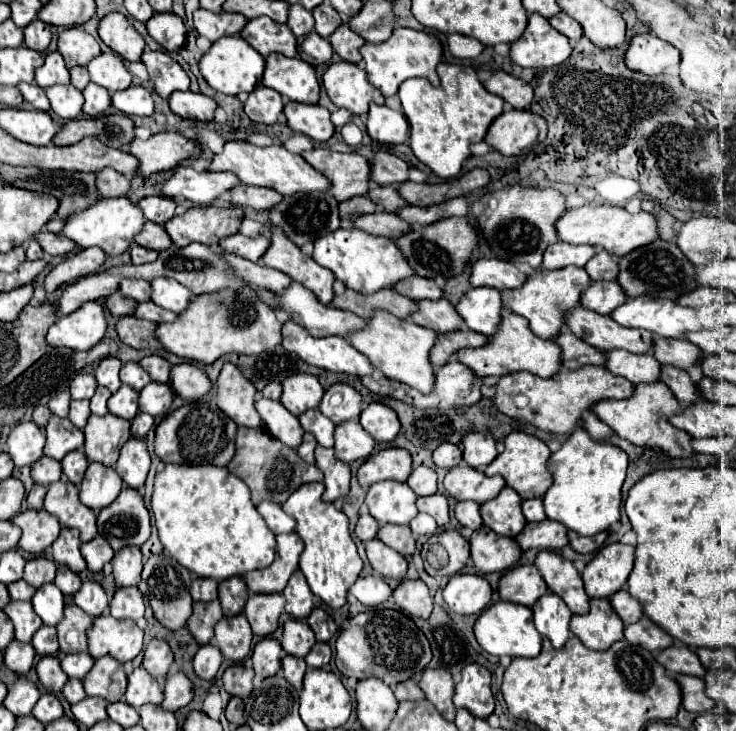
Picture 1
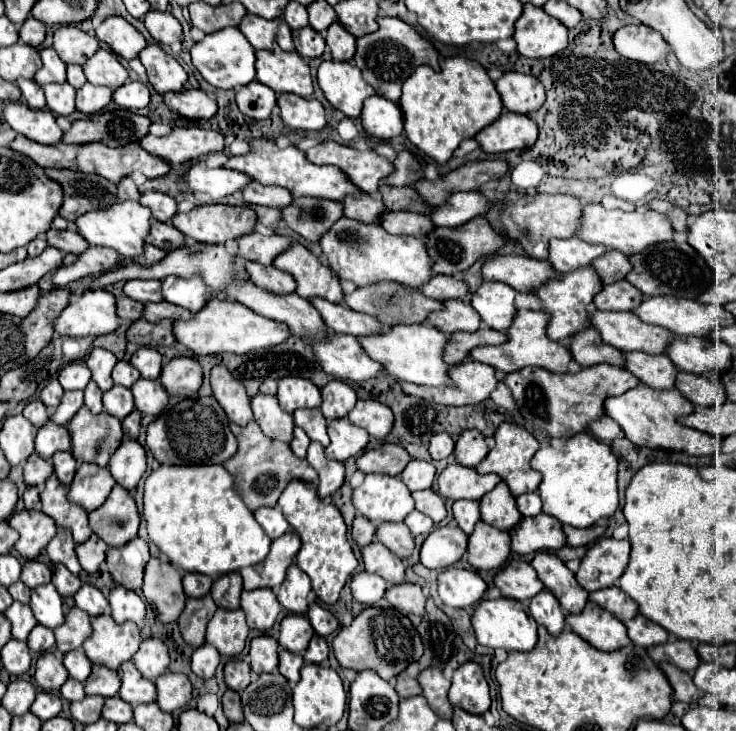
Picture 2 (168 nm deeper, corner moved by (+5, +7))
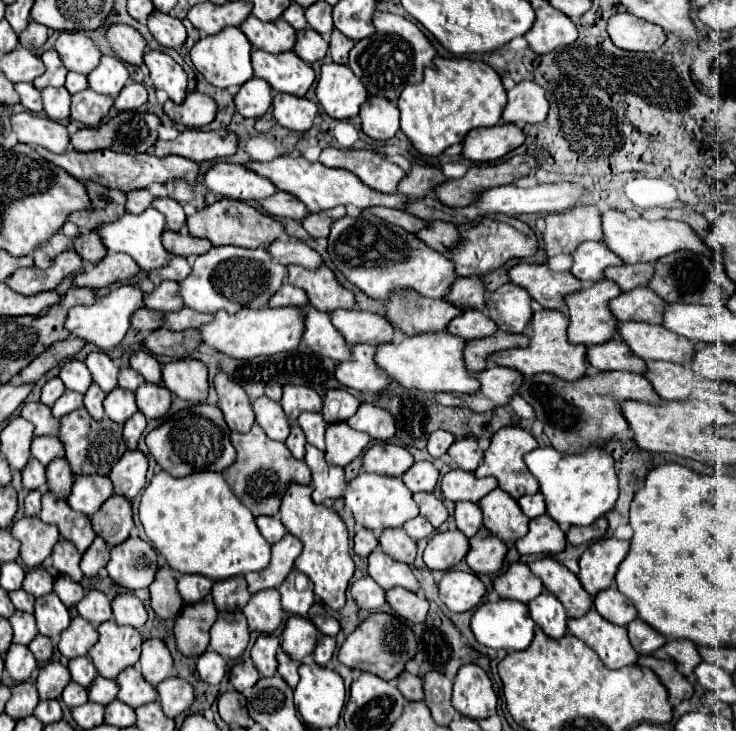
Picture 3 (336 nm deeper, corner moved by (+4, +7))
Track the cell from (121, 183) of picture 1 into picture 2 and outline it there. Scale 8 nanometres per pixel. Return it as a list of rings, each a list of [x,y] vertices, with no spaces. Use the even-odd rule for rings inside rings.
[[[123,178],[119,184],[117,184],[117,190],[119,190],[119,202],[125,202],[125,200],[139,200],[139,190],[135,186],[135,182],[131,178]]]

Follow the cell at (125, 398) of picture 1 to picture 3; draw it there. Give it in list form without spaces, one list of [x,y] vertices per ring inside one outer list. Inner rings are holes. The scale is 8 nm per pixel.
[[[114,388],[104,400],[104,410],[110,420],[124,424],[132,414],[138,412],[134,392],[128,392],[124,388]]]

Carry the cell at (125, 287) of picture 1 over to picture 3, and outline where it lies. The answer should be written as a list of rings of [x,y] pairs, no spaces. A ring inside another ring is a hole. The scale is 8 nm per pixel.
[[[168,280],[160,282],[154,290],[146,292],[144,294],[144,304],[148,308],[160,310],[160,312],[174,312],[176,308],[182,308],[184,306],[184,302],[180,300],[176,282],[168,282]]]

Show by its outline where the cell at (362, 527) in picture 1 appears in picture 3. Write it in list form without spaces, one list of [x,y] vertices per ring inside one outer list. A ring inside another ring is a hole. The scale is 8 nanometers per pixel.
[[[362,528],[362,530],[356,532],[356,536],[354,536],[354,552],[356,552],[358,556],[366,558],[376,546],[378,546],[378,540],[376,540],[376,536],[374,536],[372,530]]]

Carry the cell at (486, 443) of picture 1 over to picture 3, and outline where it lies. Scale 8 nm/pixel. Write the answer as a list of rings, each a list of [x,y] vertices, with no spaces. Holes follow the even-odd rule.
[[[462,438],[462,440],[456,440],[450,448],[448,448],[448,456],[450,460],[454,462],[454,466],[462,468],[462,470],[468,470],[468,472],[474,472],[482,460],[482,450],[476,442],[476,438]]]

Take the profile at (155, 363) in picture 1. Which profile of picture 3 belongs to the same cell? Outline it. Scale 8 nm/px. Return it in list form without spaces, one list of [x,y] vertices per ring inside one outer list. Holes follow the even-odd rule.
[[[138,350],[130,356],[130,366],[134,370],[138,370],[146,382],[152,382],[152,384],[160,384],[162,380],[162,374],[160,374],[160,364],[158,360],[150,354],[150,352],[144,352],[144,350]]]

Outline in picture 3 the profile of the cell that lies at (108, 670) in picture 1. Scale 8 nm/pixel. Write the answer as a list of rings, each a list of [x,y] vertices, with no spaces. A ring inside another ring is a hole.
[[[96,676],[94,682],[88,686],[88,698],[92,702],[98,702],[98,704],[110,704],[118,694],[118,684],[116,680],[110,680],[110,678],[104,678],[104,676]]]

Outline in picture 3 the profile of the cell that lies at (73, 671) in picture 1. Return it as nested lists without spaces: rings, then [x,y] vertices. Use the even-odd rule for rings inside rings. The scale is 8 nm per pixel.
[[[88,656],[72,658],[70,664],[68,664],[68,670],[70,670],[70,674],[72,674],[72,680],[78,682],[78,684],[82,684],[84,688],[90,686],[90,682],[92,682],[92,680],[96,678],[96,674],[98,674]]]

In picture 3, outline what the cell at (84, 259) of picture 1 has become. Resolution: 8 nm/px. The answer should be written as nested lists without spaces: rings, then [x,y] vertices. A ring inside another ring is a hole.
[[[108,252],[92,270],[74,274],[74,284],[86,288],[104,288],[118,280],[132,278],[134,274],[138,274],[138,270],[138,264],[128,254]]]

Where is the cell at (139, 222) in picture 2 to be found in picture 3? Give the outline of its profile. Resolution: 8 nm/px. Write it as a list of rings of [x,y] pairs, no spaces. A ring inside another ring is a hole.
[[[146,208],[146,210],[144,210],[142,214],[138,214],[138,216],[126,212],[126,214],[122,214],[118,220],[110,222],[110,224],[98,224],[96,232],[98,232],[102,244],[104,244],[110,252],[126,252],[126,254],[130,254],[130,256],[134,258],[134,262],[136,262],[142,270],[150,272],[150,270],[154,270],[154,268],[160,268],[160,266],[164,264],[164,260],[168,258],[168,252],[164,250],[164,246],[162,246],[162,242],[160,242],[160,236],[162,236],[164,228],[166,228],[164,216],[162,216],[160,212],[156,212],[154,208]]]

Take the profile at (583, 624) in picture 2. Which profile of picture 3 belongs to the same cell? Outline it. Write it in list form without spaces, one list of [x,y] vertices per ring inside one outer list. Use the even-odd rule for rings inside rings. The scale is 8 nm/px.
[[[594,608],[582,618],[570,618],[568,632],[590,646],[608,668],[636,664],[640,658],[626,636],[626,628],[604,620]]]

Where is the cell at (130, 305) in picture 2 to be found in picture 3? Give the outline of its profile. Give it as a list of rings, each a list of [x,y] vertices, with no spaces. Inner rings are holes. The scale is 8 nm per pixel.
[[[138,308],[134,314],[132,314],[132,318],[130,318],[130,324],[132,324],[132,328],[136,328],[136,330],[156,330],[156,328],[160,328],[164,322],[162,322],[162,314],[160,312],[156,312],[156,310],[152,310],[152,308]]]

